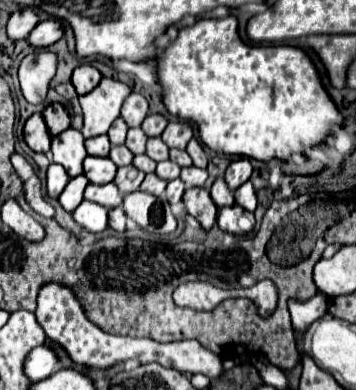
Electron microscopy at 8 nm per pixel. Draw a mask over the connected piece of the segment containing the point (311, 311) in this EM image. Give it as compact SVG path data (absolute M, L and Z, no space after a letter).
M318 291L316 297L308 301L288 301L288 311L292 315L292 325L298 331L304 331L310 323L326 313L326 295Z

